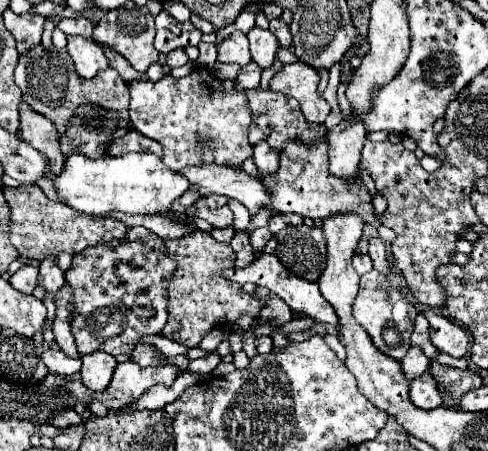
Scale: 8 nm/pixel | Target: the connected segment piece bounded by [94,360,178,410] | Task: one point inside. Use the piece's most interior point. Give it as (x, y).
(129, 382)

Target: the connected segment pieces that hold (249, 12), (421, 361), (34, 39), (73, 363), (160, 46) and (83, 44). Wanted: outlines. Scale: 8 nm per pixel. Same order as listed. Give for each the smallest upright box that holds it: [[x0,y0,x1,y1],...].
[[216,4,260,42],[400,346,430,380],[2,8,44,54],[42,348,82,376],[154,10,202,54],[68,36,108,78]]

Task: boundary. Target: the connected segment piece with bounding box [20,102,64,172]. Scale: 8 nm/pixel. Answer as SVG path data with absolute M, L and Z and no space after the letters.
M20 102L20 134L22 140L32 148L44 152L48 160L52 160L52 168L60 172L60 164L64 162L64 154L60 150L56 126L50 124L48 118L34 112L26 102Z

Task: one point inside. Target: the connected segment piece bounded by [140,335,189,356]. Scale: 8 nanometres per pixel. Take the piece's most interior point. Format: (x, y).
(168, 347)

